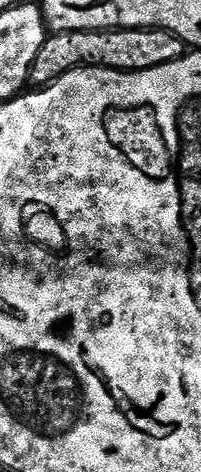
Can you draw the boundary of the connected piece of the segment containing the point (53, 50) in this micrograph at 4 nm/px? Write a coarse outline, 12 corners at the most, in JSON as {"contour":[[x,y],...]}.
{"contour":[[169,30],[53,33],[28,80],[149,70],[185,53]]}

